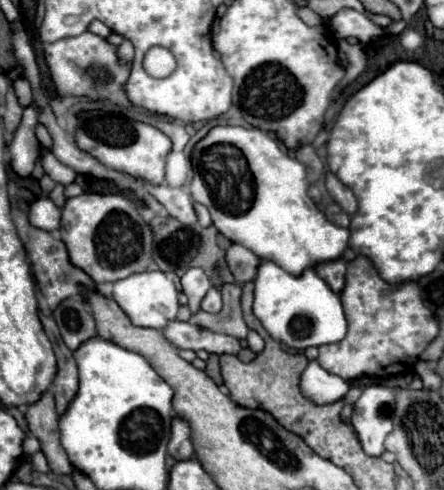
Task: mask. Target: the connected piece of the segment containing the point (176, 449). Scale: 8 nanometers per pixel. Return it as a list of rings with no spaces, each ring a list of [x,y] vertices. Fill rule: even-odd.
[[[181,417],[171,421],[171,439],[167,451],[173,459],[189,459],[193,457],[193,443],[191,443],[191,427]]]

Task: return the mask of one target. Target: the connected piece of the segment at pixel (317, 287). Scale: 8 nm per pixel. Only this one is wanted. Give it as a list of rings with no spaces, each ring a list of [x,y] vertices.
[[[263,261],[253,279],[255,301],[253,313],[263,323],[267,333],[293,349],[319,347],[337,343],[347,333],[347,319],[339,295],[317,275],[313,267],[307,267],[301,275],[291,275],[273,261]]]

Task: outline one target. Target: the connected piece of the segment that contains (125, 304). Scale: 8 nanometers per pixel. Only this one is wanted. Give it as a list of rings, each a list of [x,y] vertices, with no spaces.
[[[147,271],[147,273],[135,273],[127,279],[113,283],[113,299],[119,303],[119,307],[127,313],[133,325],[137,327],[151,327],[151,329],[165,329],[171,321],[177,319],[179,301],[177,301],[177,289],[173,281],[159,271]]]

